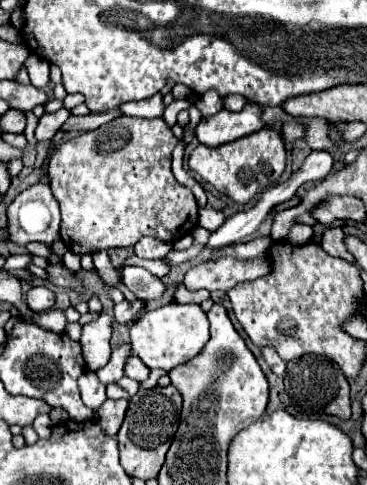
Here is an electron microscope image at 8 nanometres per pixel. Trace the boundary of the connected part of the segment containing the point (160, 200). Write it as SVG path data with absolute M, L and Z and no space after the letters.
M118 117L94 131L80 133L64 141L52 155L48 173L52 193L60 203L62 225L60 239L68 251L76 255L108 251L120 247L134 247L142 237L150 235L166 243L188 235L198 227L198 203L192 191L180 185L170 169L172 151L178 139L172 135L164 119L140 119L140 117Z

